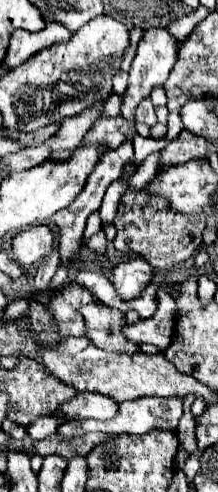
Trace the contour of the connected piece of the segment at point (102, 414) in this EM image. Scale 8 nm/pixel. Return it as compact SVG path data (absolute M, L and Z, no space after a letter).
M81 392L81 394L75 394L73 400L63 402L57 410L53 410L51 416L59 416L59 418L65 416L69 420L85 420L85 418L109 420L115 414L117 414L117 402L113 398Z

